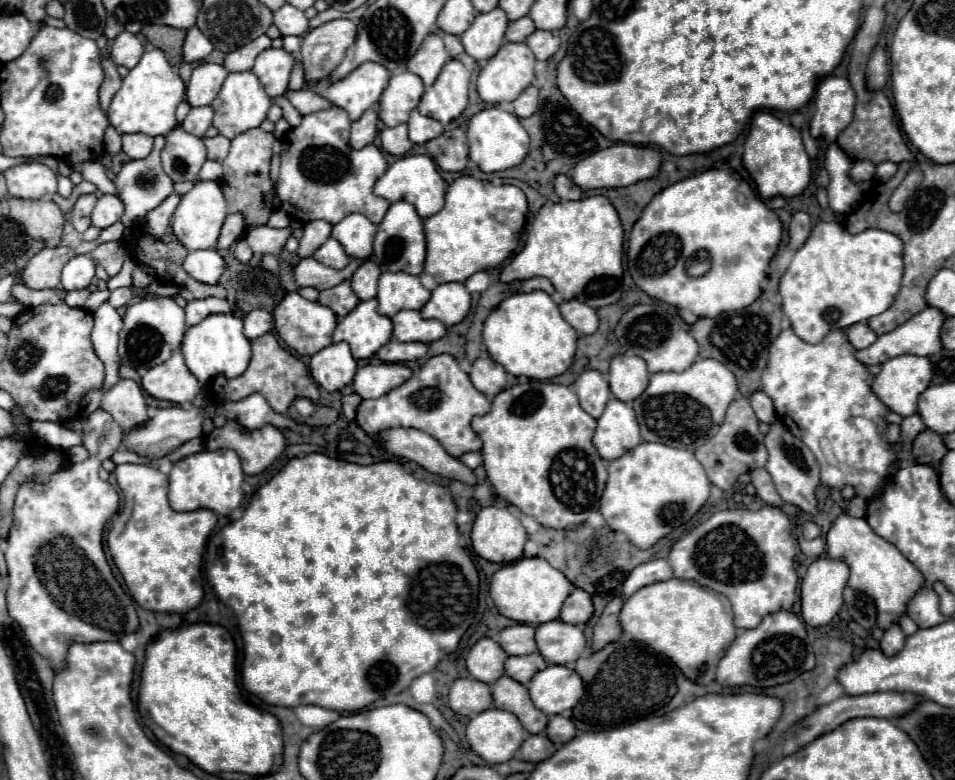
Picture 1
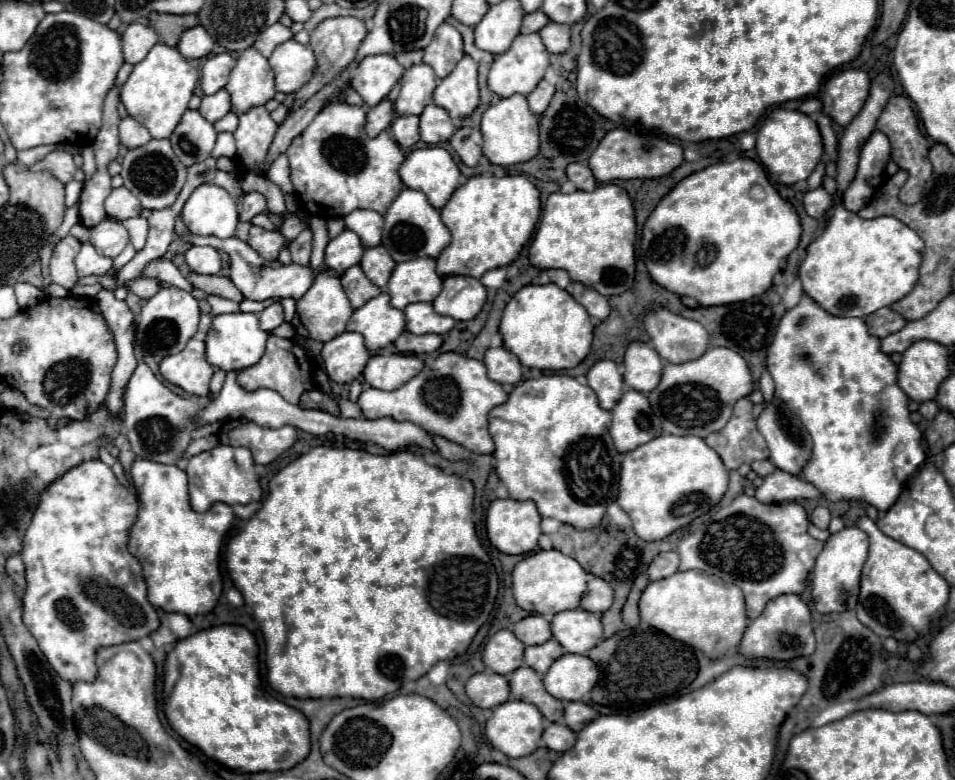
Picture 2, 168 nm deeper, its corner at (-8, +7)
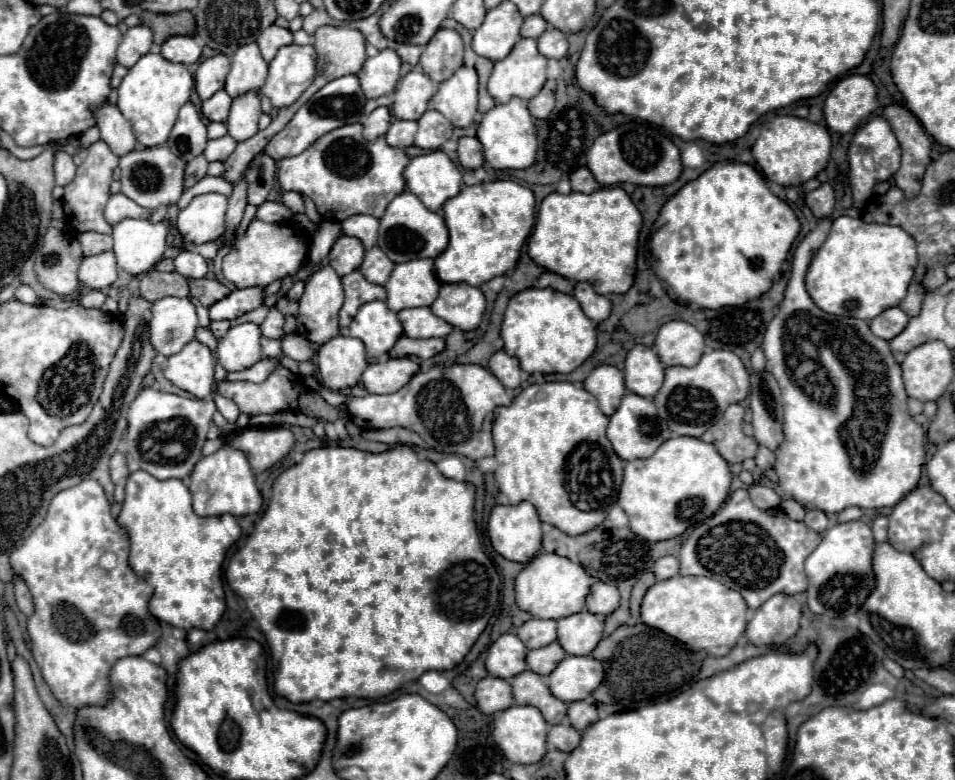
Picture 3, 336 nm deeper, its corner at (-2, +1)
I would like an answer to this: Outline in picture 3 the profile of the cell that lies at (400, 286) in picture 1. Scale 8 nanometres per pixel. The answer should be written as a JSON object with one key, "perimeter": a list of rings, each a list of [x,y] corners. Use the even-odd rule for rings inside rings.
{"perimeter":[[[431,258],[397,264],[385,284],[387,306],[393,312],[415,306],[431,306],[439,294],[439,286],[441,282],[433,274]]]}

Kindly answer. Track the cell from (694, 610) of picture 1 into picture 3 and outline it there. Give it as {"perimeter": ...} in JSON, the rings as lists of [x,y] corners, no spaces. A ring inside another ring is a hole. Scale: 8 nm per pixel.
{"perimeter":[[[673,576],[655,582],[641,604],[643,624],[665,632],[687,644],[691,650],[705,650],[709,656],[725,656],[743,636],[749,608],[737,590],[723,586],[707,576]]]}

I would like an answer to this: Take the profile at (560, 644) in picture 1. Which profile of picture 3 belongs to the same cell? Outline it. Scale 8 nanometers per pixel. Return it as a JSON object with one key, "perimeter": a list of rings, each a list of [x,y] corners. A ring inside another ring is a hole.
{"perimeter":[[[591,612],[571,614],[571,618],[557,620],[557,642],[567,654],[587,656],[599,644],[603,622]]]}

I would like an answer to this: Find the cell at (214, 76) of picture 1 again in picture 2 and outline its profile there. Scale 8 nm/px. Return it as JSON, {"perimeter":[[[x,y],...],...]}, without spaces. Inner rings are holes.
{"perimeter":[[[211,54],[201,68],[201,90],[203,94],[215,94],[227,84],[227,76],[233,70],[233,56],[231,54]]]}

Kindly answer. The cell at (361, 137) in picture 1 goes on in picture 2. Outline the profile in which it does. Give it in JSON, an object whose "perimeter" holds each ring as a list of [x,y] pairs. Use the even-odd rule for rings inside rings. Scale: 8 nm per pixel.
{"perimeter":[[[389,100],[379,102],[377,106],[367,110],[367,124],[365,124],[365,132],[369,138],[377,136],[379,132],[387,130],[389,124],[393,122],[395,114],[393,114],[393,104]]]}

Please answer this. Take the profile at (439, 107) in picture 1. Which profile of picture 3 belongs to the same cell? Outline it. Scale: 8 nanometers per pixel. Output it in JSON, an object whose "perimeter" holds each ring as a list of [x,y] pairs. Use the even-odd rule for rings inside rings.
{"perimeter":[[[461,66],[449,80],[439,84],[431,100],[431,108],[439,110],[453,126],[465,128],[477,112],[477,72]]]}

